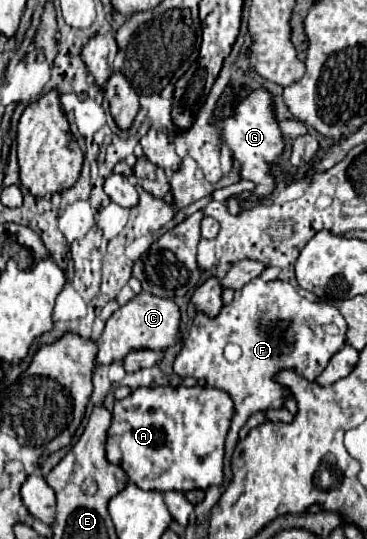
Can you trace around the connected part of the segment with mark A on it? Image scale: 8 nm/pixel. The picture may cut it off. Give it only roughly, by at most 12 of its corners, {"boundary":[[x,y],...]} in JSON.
{"boundary":[[136,388],[108,460],[142,490],[224,482],[230,394]]}

